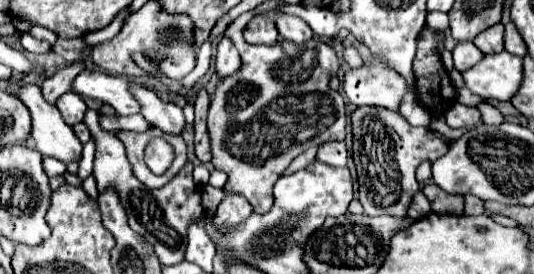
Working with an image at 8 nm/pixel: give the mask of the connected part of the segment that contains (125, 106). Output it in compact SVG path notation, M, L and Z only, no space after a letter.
M83 71L73 81L73 91L79 95L93 97L101 103L109 103L119 115L141 113L141 105L131 93L135 81L125 75L107 75L103 71Z

